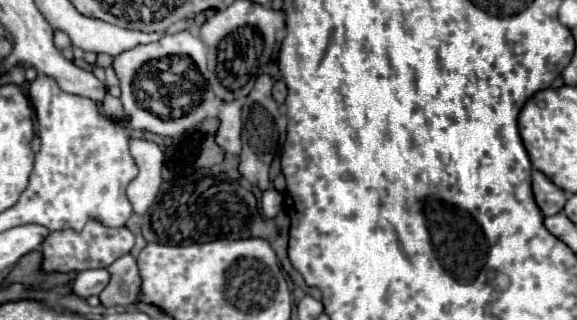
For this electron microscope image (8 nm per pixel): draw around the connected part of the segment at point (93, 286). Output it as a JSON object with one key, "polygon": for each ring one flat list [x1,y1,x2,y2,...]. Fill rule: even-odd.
{"polygon":[[84,270,74,278,74,282,70,284,70,290,78,298,88,298,88,296,100,294,108,284,108,278,110,278,108,270]]}

